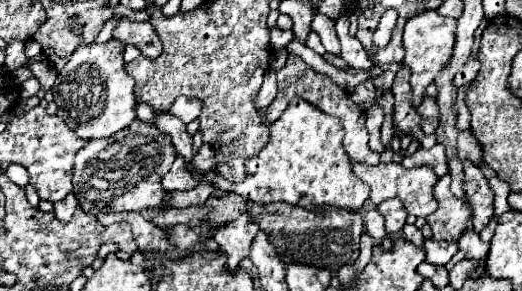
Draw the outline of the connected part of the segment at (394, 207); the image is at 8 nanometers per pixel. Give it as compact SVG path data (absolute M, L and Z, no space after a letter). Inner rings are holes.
M387 199L381 205L377 205L377 211L385 217L385 229L389 235L399 233L405 225L407 211L399 199Z

